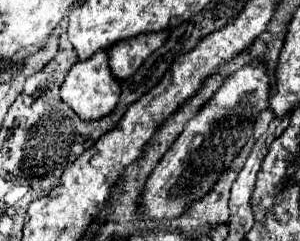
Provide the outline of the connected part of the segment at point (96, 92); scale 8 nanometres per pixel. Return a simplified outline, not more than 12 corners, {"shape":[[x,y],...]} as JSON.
{"shape":[[108,53],[78,61],[60,97],[80,119],[108,115],[120,83]]}

